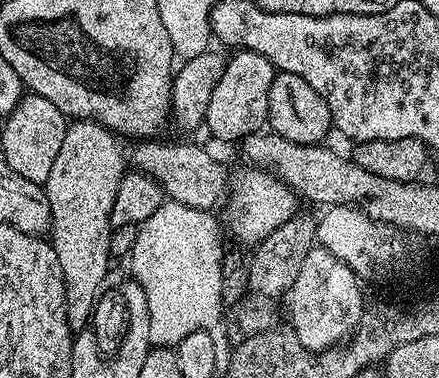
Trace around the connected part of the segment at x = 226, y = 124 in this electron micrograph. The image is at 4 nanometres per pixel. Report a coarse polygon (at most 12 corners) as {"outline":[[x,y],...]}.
{"outline":[[230,54],[204,126],[225,143],[260,132],[275,69]]}

